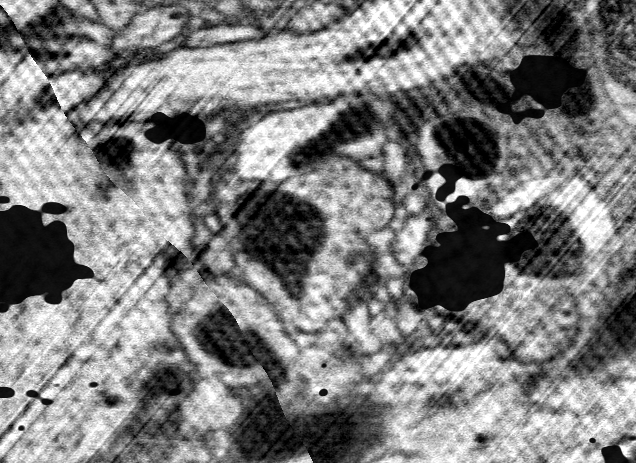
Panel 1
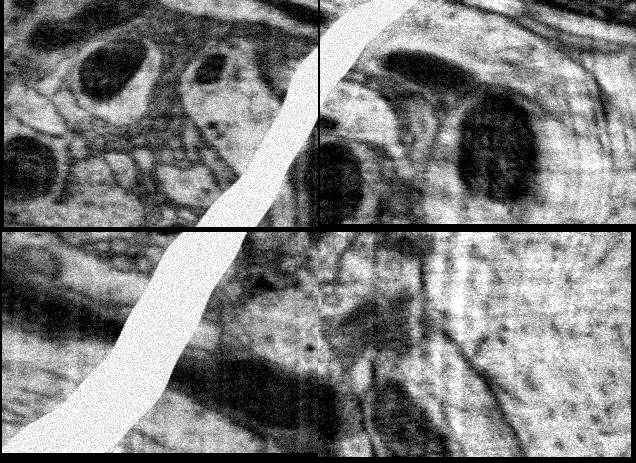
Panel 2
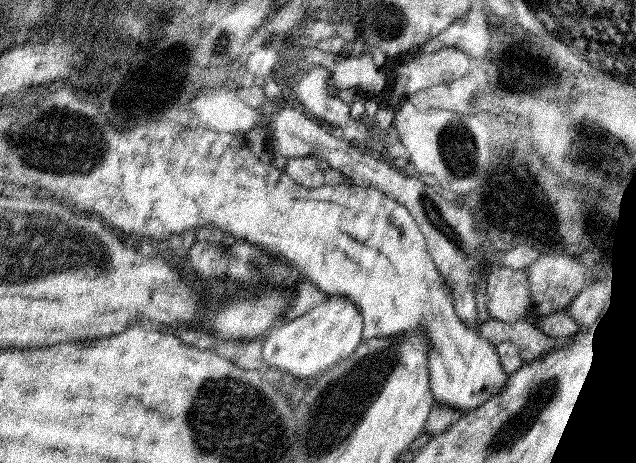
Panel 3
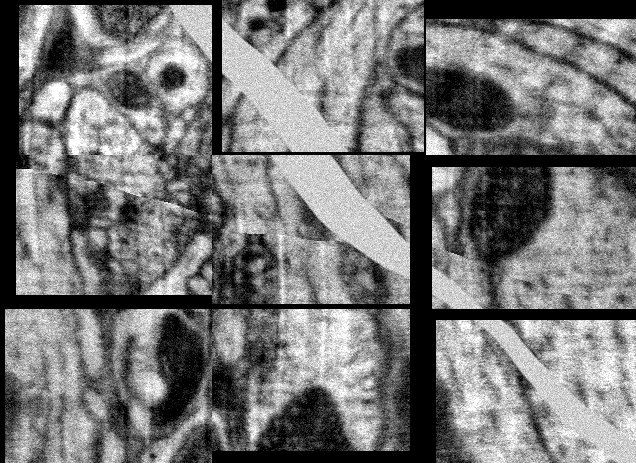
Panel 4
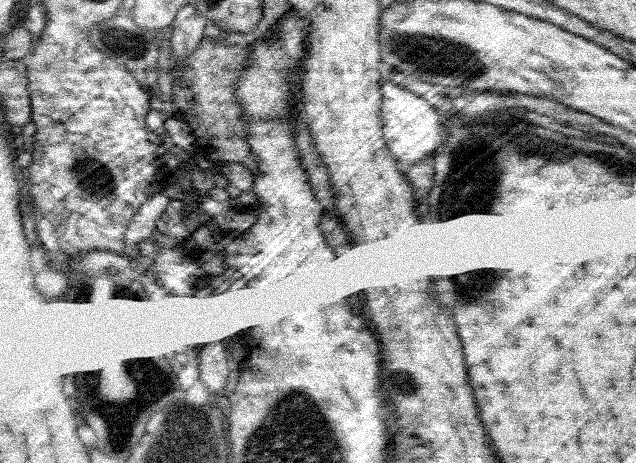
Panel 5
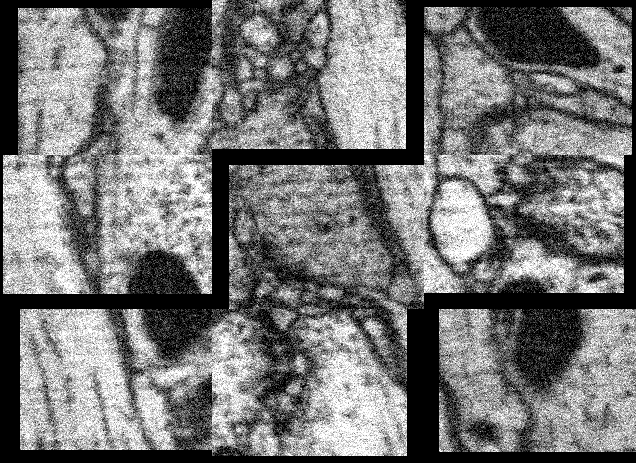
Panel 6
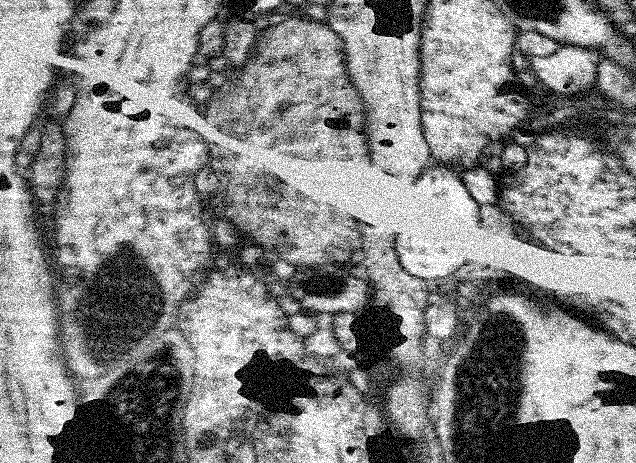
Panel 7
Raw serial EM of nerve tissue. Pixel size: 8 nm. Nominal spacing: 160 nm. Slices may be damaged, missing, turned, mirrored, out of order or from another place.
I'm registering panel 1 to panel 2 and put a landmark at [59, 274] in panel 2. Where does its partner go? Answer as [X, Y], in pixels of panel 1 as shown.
[517, 349]

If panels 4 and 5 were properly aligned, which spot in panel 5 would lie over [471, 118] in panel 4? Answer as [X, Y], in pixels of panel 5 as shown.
[446, 70]

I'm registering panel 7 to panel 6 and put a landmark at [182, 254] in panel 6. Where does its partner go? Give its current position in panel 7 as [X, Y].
[145, 241]

